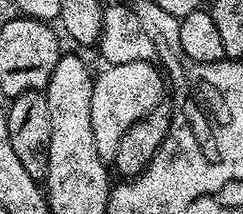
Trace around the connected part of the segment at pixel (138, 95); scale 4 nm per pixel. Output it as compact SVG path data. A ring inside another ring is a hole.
M152 61L121 62L108 64L103 73L95 76L93 86L93 138L97 142L97 154L105 161L114 161L117 146L133 122L145 118L153 106L161 103L165 96L165 77ZM164 92L164 96L163 96Z

